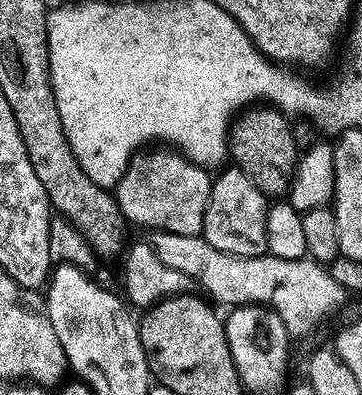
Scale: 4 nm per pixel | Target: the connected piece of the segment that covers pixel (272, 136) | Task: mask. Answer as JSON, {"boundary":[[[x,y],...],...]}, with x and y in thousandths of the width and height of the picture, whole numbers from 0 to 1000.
{"boundary":[[[704,268],[674,281],[638,319],[633,395],[646,423],[688,441],[699,471],[743,506],[771,506],[801,489],[831,403],[831,375],[815,367],[815,344],[793,314],[801,314],[796,296],[768,273]]]}

